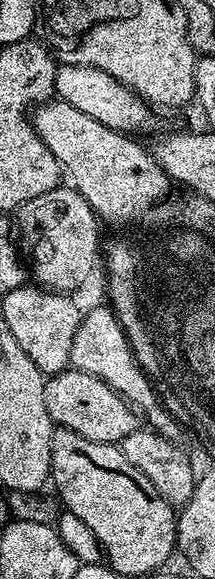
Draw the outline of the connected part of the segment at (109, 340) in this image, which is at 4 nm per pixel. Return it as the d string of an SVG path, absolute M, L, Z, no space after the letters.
M110 305L93 307L80 317L77 336L73 336L71 366L81 372L89 372L105 384L109 384L109 388L116 390L142 417L144 414L151 421L148 422L150 429L164 436L174 435L176 431L172 423L168 417L160 413L159 407L155 405L155 401L152 401L151 391L146 388L143 378L139 377L139 370L135 370L131 364L133 359L135 354L127 342L126 332Z

